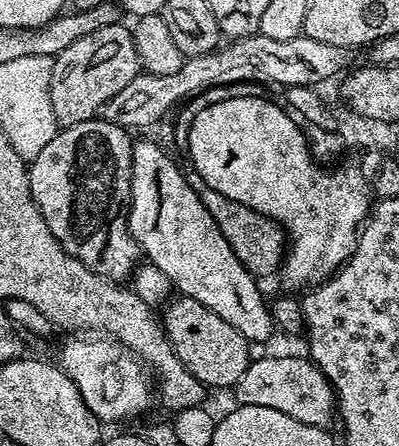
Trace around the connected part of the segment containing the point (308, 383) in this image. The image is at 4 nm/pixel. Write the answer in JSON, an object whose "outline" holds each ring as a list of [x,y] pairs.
{"outline":[[[266,355],[259,360],[252,360],[251,366],[245,371],[245,375],[241,375],[241,379],[233,387],[236,402],[239,405],[248,405],[249,407],[273,407],[273,411],[281,411],[301,423],[315,425],[319,429],[327,429],[331,427],[331,424],[336,424],[336,391],[327,376],[315,366],[314,361],[306,356],[303,357],[272,357],[272,355]]]}

